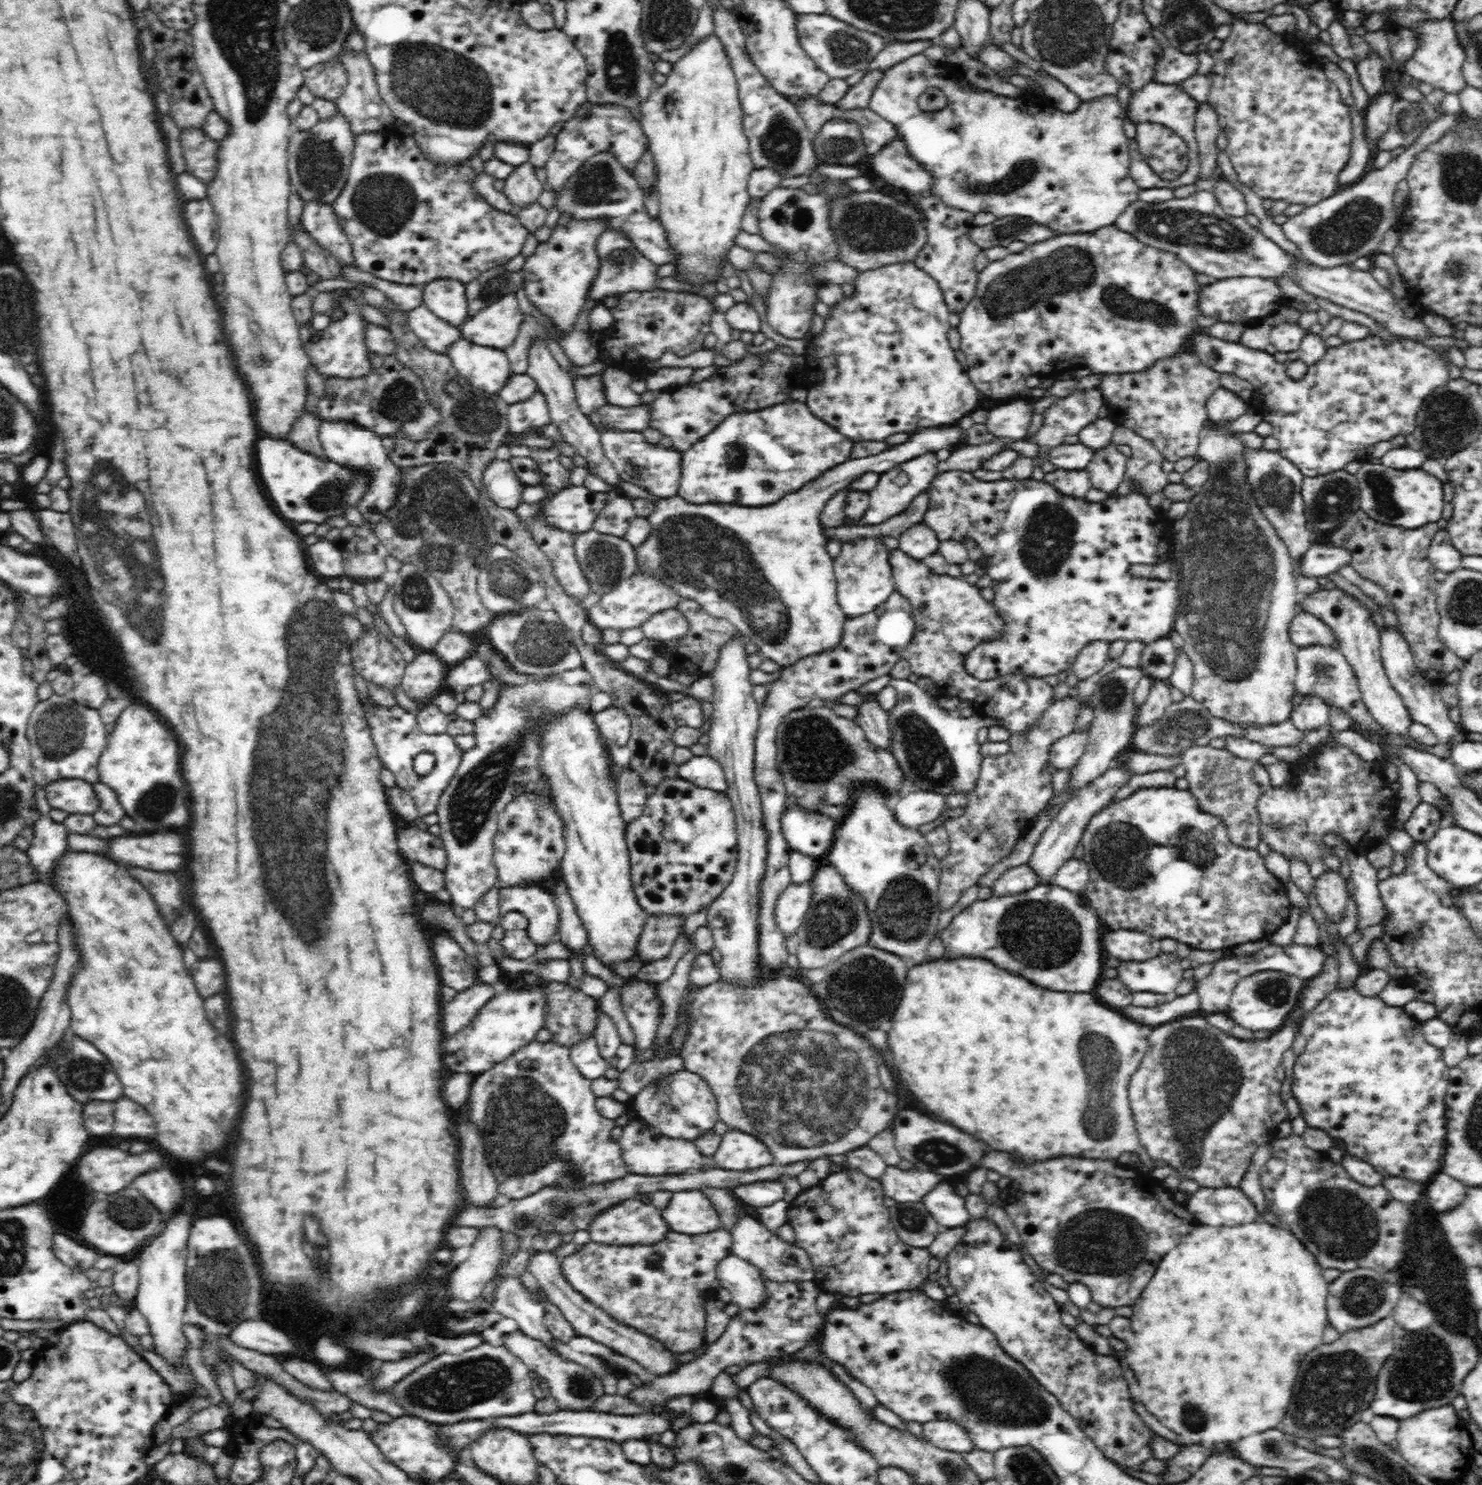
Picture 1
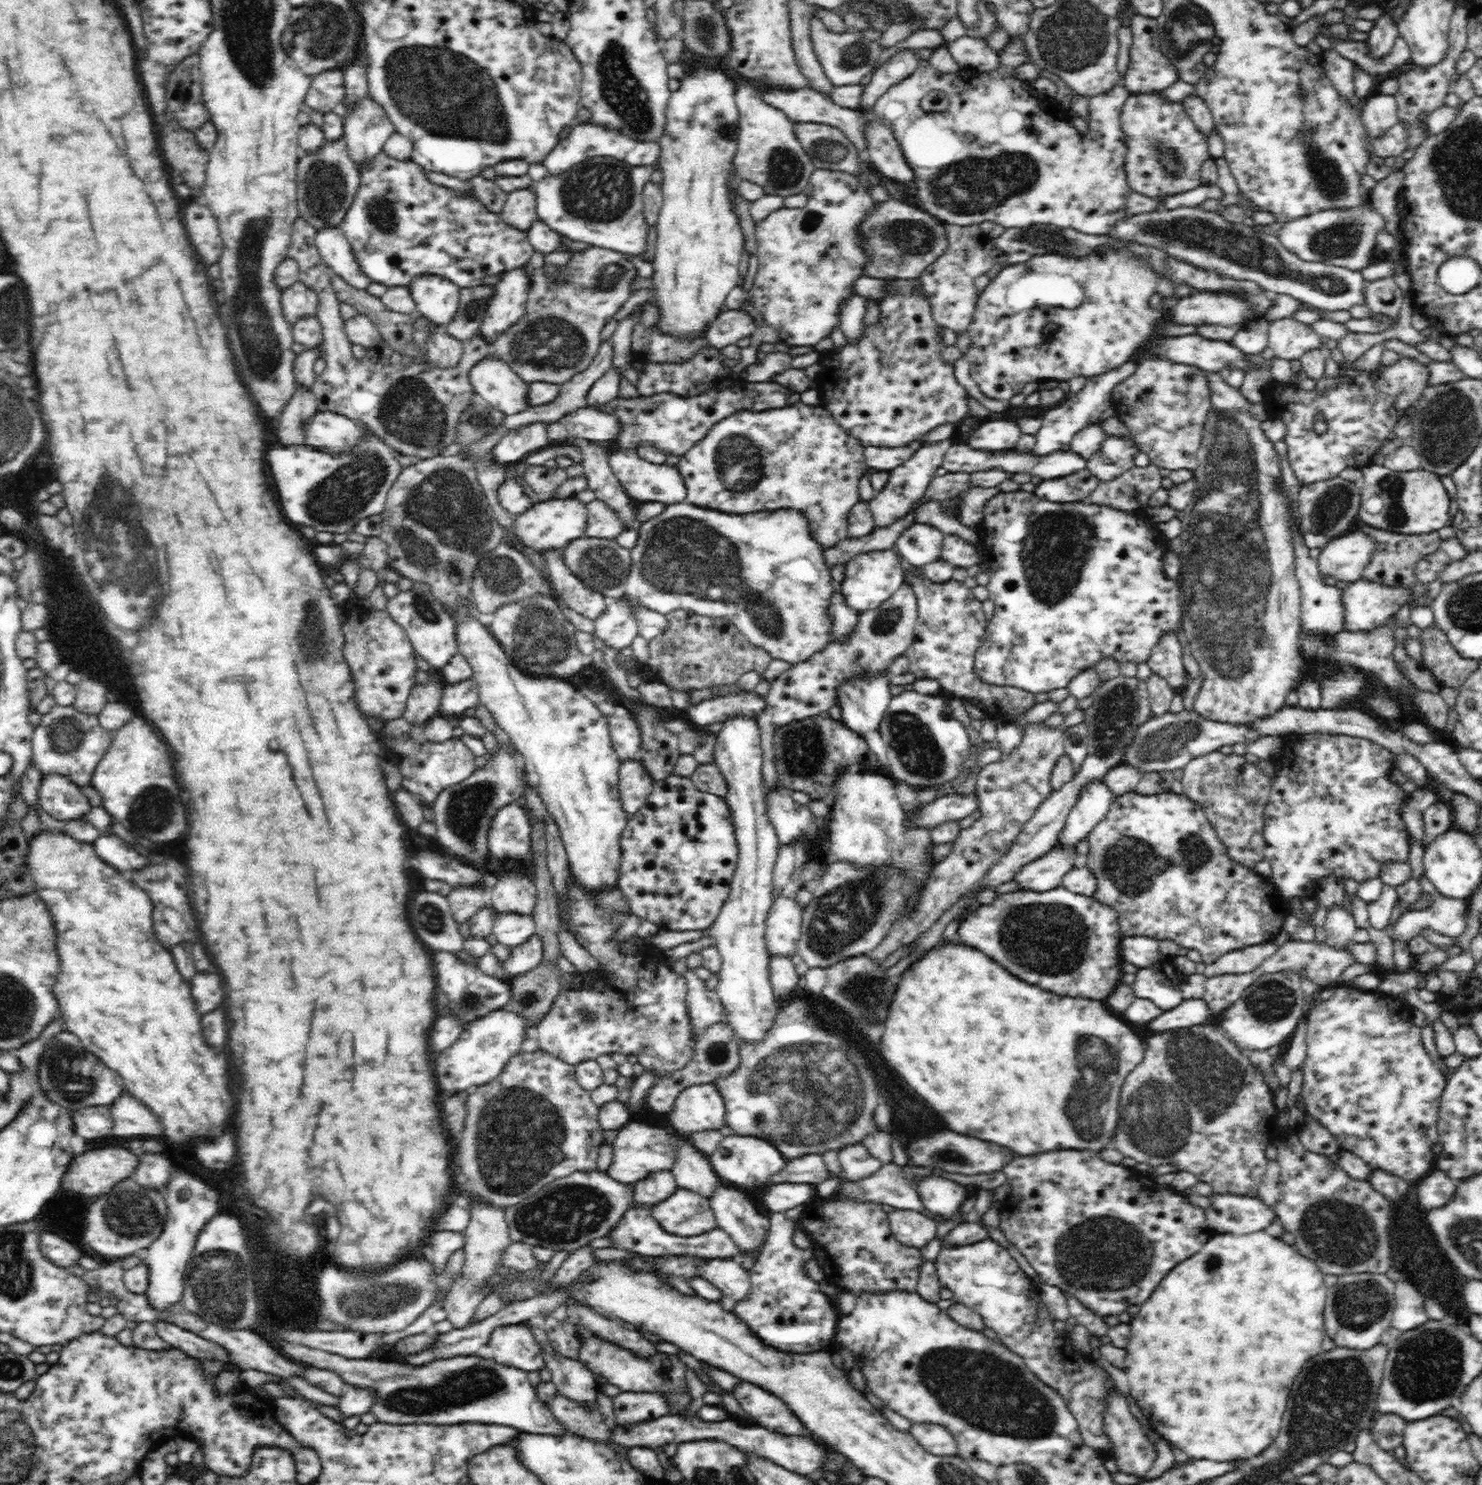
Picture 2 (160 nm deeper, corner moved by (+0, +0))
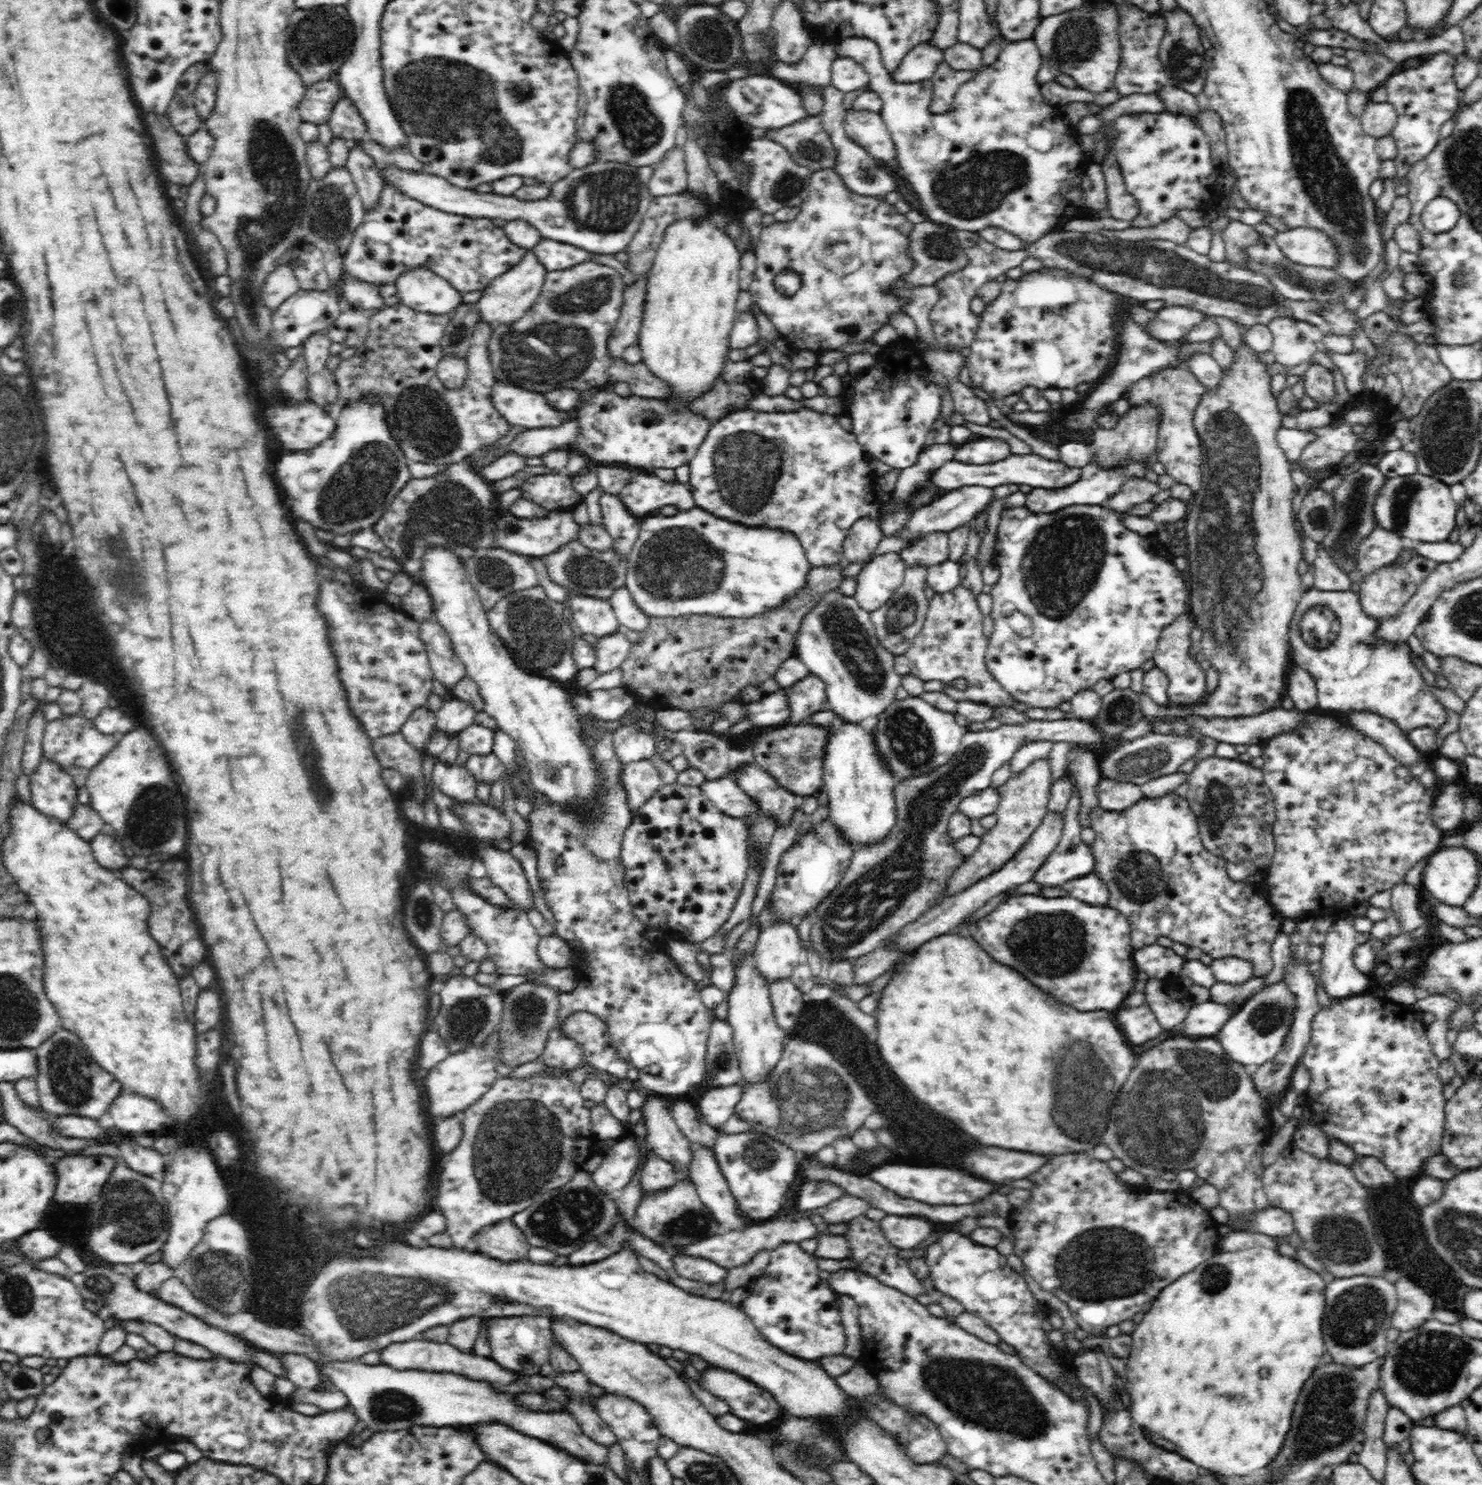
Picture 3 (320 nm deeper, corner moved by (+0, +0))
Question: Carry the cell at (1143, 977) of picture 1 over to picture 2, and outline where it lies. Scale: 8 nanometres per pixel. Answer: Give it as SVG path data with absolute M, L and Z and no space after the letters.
M1162 959L1160 964L1152 968L1142 968L1136 974L1136 982L1132 986L1136 997L1148 998L1162 1012L1175 1009L1184 1000L1180 986L1186 977L1172 964L1171 960Z

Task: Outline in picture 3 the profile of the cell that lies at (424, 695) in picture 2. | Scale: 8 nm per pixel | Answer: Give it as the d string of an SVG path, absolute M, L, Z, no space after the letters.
M420 707L412 711L401 728L401 733L408 744L416 747L416 751L423 755L428 752L427 746L434 732L436 732L436 716L430 710Z

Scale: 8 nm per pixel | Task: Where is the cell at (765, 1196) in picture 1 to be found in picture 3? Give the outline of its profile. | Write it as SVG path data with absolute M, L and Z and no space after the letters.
M812 1180L804 1182L796 1208L798 1211L812 1211L833 1203L839 1196L848 1194L843 1188L827 1180Z

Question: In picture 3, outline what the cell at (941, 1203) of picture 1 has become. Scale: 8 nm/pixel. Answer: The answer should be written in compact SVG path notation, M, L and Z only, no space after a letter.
M883 1162L866 1170L862 1177L866 1177L902 1198L911 1198L926 1202L926 1204L972 1204L996 1192L998 1186L990 1181L974 1178L962 1170L952 1168L930 1168L930 1166L908 1166L908 1164L886 1164Z

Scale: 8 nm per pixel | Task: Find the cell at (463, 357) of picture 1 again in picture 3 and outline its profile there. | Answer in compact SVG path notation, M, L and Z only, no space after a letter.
M505 380L494 382L490 396L497 413L513 427L523 430L558 428L572 420L572 414L554 408L542 393Z

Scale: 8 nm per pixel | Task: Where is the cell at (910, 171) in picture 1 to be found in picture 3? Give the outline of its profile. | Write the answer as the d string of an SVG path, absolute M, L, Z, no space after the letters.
M852 108L844 114L843 127L852 141L863 146L882 165L896 171L896 147L881 114Z

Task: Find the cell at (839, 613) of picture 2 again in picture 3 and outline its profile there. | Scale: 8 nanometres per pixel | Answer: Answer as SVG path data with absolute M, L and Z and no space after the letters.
M838 589L822 596L803 618L794 642L794 656L797 656L811 673L822 679L827 702L832 705L838 719L846 722L859 723L870 716L878 717L895 701L896 689L901 686L903 675L895 671L894 654L880 644L870 613L857 604L855 597L844 595Z

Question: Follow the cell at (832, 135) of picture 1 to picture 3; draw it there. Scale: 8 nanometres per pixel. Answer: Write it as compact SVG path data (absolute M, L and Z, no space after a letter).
M807 116L802 121L793 122L782 128L770 128L755 133L756 137L759 135L758 139L780 143L780 146L790 153L790 159L794 163L814 172L832 169L836 164L836 149L818 116Z

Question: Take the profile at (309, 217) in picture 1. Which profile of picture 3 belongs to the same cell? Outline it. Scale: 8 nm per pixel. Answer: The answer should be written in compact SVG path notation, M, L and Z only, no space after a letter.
M346 271L342 272L342 282L345 282L343 296L352 309L376 313L386 307L376 285L360 282L359 279L348 276Z

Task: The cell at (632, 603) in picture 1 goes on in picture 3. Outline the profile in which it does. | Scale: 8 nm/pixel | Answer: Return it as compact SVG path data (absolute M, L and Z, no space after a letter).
M623 629L604 638L599 638L594 646L596 677L622 668L624 658L628 658L630 642L624 637Z

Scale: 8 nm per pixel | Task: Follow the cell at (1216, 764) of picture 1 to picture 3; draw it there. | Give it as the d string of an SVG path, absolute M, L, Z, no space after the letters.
M1208 758L1196 764L1187 783L1186 800L1196 816L1204 848L1226 861L1231 879L1262 885L1275 853L1273 824L1277 817L1261 770L1238 759Z

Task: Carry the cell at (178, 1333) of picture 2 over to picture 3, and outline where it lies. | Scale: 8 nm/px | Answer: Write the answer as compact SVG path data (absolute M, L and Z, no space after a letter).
M106 1317L107 1323L118 1325L120 1329L124 1329L127 1334L138 1334L143 1336L150 1344L154 1344L160 1353L170 1352L174 1350L174 1342L178 1338L174 1338L173 1334L164 1330L157 1324L150 1322L142 1322L137 1320L120 1320L118 1318Z

